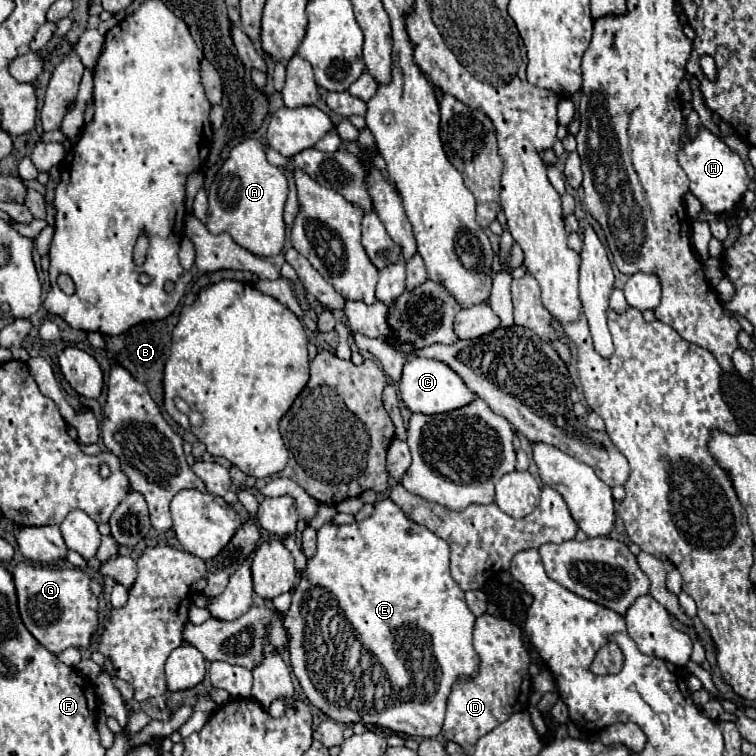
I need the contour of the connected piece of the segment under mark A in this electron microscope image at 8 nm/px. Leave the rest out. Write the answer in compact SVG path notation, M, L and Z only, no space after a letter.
M246 138L230 150L208 188L206 228L212 234L228 232L236 244L256 256L276 256L284 248L286 224L282 220L282 212L286 196L288 180L284 170L266 160L260 140Z

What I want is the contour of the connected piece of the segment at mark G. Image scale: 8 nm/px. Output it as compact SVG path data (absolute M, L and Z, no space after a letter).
M22 562L14 570L14 584L18 592L18 610L28 632L52 654L60 654L68 646L86 648L94 630L98 628L98 598L88 588L90 578L76 570L54 570L40 564Z

